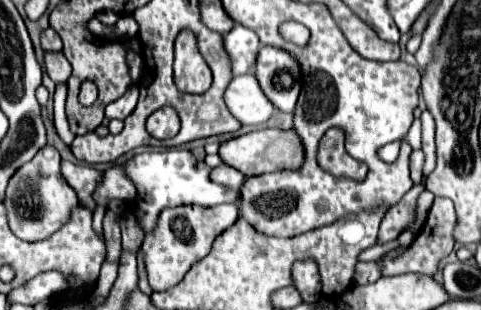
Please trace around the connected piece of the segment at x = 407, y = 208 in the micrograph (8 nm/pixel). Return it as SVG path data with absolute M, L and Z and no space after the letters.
M422 184L413 185L410 192L404 196L402 204L398 204L398 208L390 208L390 212L386 212L386 216L382 218L380 224L380 234L378 234L378 242L390 242L396 236L400 236L416 218L416 210L418 210L418 194L425 190Z

